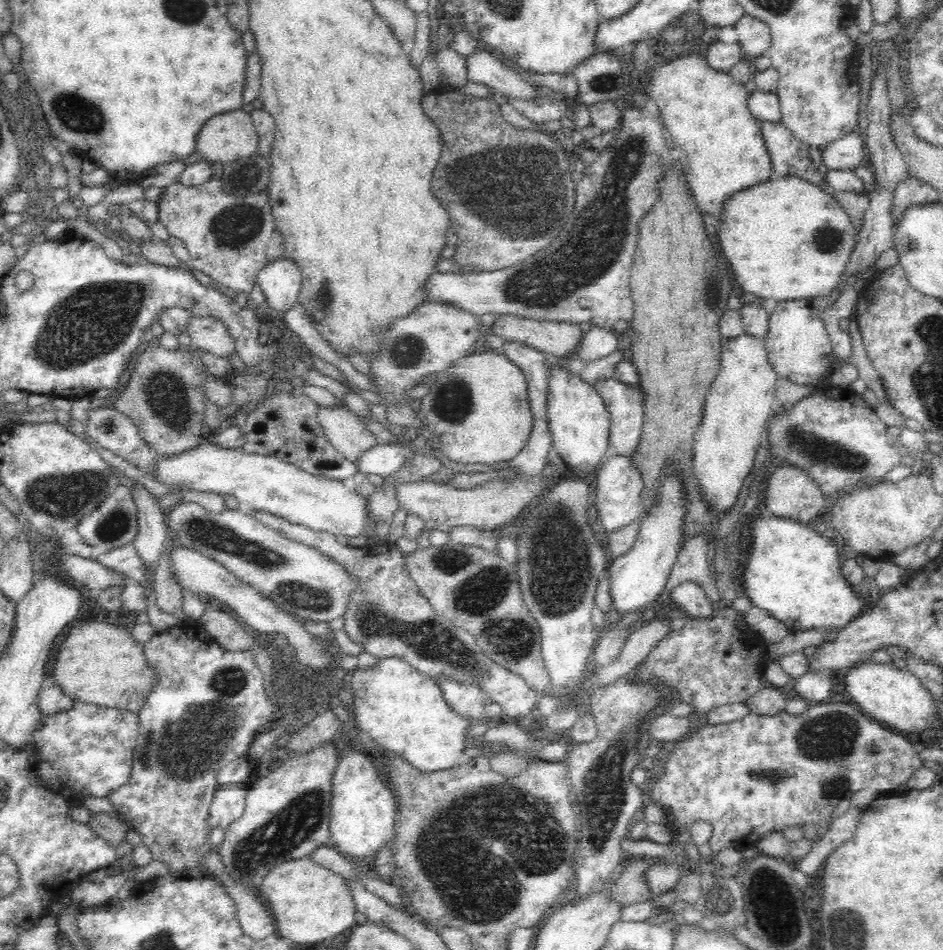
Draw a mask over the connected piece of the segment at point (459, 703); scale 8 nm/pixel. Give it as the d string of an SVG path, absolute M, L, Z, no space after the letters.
M436 680L436 683L442 687L444 697L456 711L468 715L474 721L487 718L484 716L484 706L489 702L483 699L477 686L455 680Z

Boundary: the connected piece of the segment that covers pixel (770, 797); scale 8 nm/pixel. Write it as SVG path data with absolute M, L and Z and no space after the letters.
M814 703L798 715L790 715L788 712L780 712L774 716L762 716L756 713L748 714L736 722L726 724L708 724L700 730L696 730L691 738L674 743L673 750L670 752L670 758L665 766L665 772L661 777L656 777L654 784L650 785L652 802L658 804L666 814L672 814L678 820L678 826L674 828L676 832L682 826L692 826L696 822L710 822L713 832L709 838L709 846L713 853L717 853L723 848L735 848L736 850L746 850L746 848L756 847L761 837L770 831L781 830L792 826L817 826L824 829L831 820L832 812L838 806L840 800L850 799L852 794L863 788L872 788L877 791L889 791L898 788L900 785L907 784L916 770L923 768L924 758L918 751L912 749L912 746L902 738L901 734L894 734L888 730L882 723L874 722L872 718L860 714L854 706L850 704Z

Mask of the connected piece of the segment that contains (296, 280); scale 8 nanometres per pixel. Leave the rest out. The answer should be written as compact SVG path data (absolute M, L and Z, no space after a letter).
M282 257L267 262L257 275L257 283L268 305L285 313L294 302L299 301L301 269L292 260Z

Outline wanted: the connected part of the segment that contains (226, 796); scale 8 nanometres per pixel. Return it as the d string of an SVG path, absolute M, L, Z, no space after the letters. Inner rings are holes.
M255 776L240 784L219 786L212 797L210 808L208 808L206 827L210 830L213 828L226 830L232 822L238 821L244 815L246 795L254 782Z

